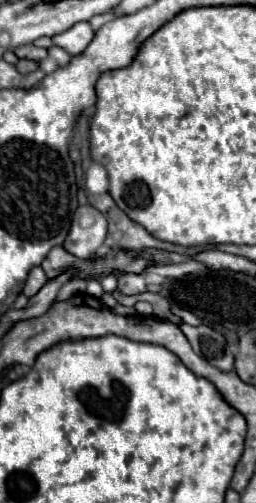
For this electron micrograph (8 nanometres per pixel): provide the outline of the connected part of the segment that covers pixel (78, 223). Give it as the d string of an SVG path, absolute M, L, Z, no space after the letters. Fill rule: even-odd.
M85 204L75 210L73 224L63 242L63 248L77 258L87 258L103 246L105 236L107 236L105 216L95 206Z

